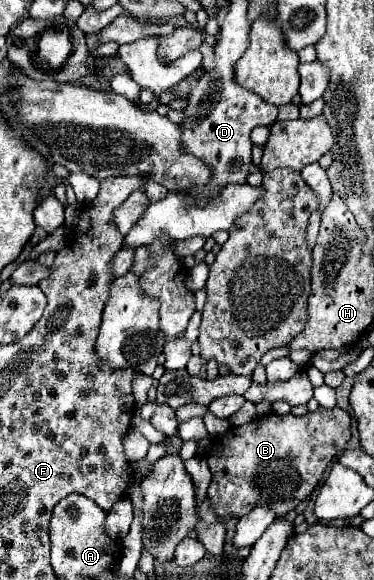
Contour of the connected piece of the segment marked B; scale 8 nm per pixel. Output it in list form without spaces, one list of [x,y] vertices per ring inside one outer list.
[[[318,408],[316,412],[308,412],[304,416],[268,414],[264,418],[254,418],[244,426],[234,426],[224,436],[212,438],[212,444],[206,450],[206,460],[212,472],[212,482],[208,488],[210,508],[220,518],[240,518],[250,512],[250,508],[256,508],[256,504],[268,504],[276,516],[288,516],[302,500],[314,492],[324,476],[324,470],[338,456],[338,452],[344,450],[348,440],[350,416],[342,408]]]

